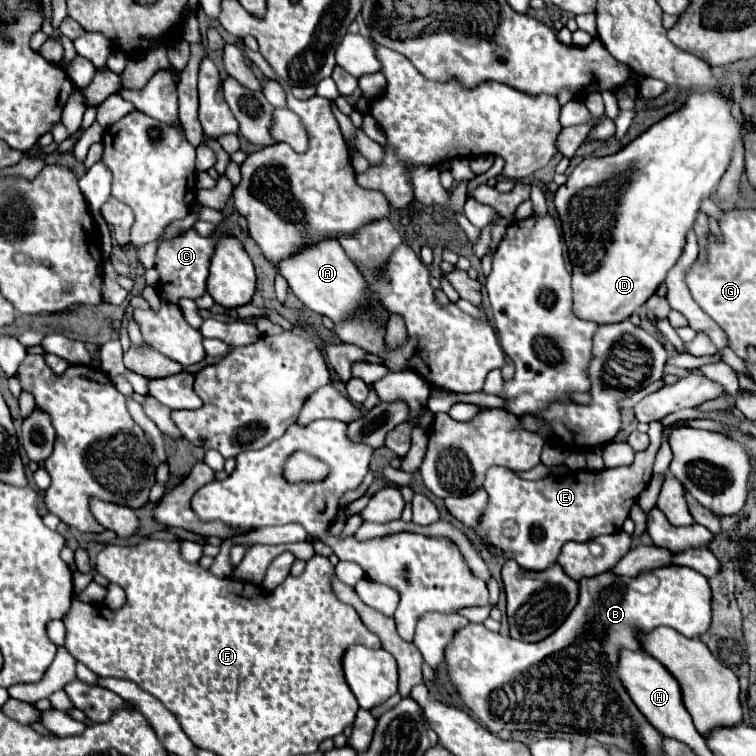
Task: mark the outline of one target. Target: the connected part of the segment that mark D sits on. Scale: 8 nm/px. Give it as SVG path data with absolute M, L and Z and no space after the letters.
M738 70L724 72L718 88L692 92L680 110L664 116L646 132L634 138L616 154L584 158L568 176L568 182L554 194L554 204L562 222L564 242L572 260L574 312L582 320L600 324L622 322L634 314L664 282L668 270L676 264L686 244L686 234L692 230L704 198L716 192L718 182L726 174L734 146L748 132L744 120L736 120L732 104L740 104L748 94L752 74Z

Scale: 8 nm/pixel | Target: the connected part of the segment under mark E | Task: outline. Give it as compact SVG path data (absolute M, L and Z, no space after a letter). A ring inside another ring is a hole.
M662 422L650 424L648 450L636 452L634 462L628 466L604 468L600 472L566 472L536 482L522 480L508 468L492 466L484 480L490 504L476 532L482 540L502 550L504 558L516 560L526 570L546 570L556 562L564 542L586 542L600 534L614 534L622 530L630 508L652 478L652 464L662 442L662 428Z

